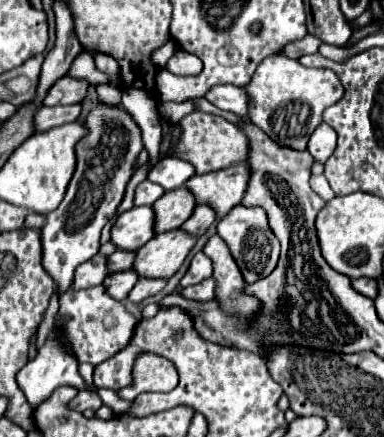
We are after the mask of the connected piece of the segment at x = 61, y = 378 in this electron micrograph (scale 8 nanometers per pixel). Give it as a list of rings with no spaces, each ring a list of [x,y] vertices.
[[[51,334],[43,348],[39,348],[37,356],[17,374],[17,384],[25,392],[29,406],[37,408],[59,386],[67,384],[85,390],[77,368],[79,364],[73,354]]]

